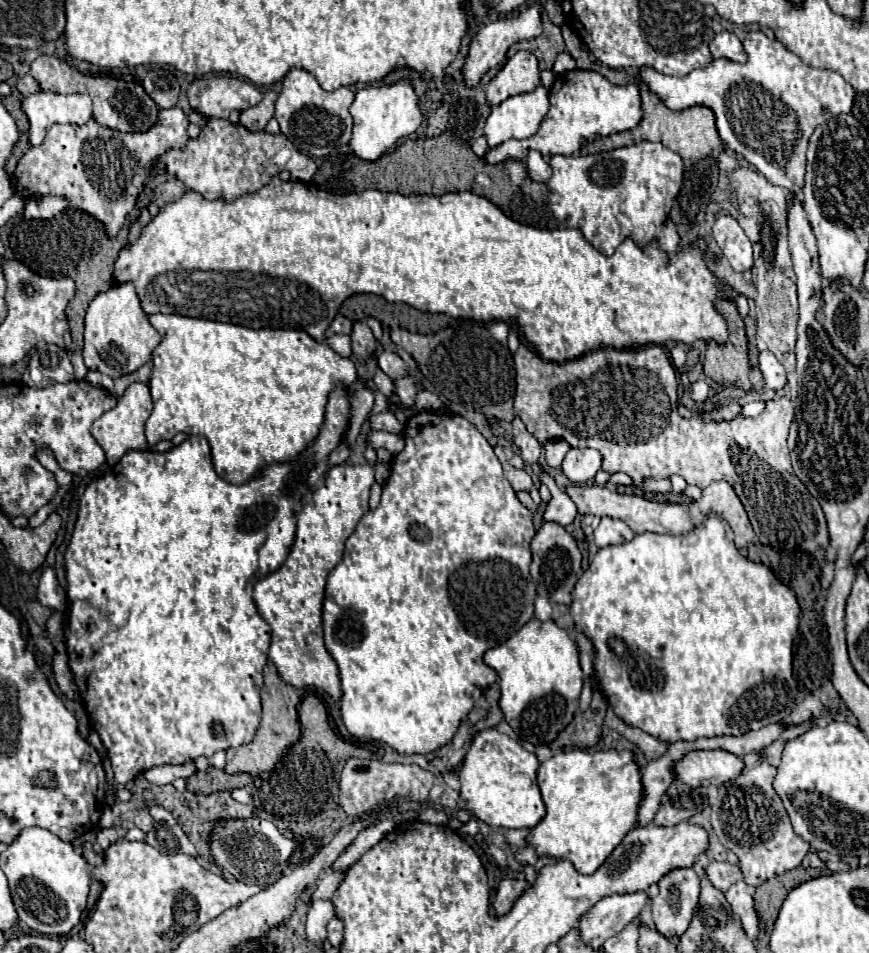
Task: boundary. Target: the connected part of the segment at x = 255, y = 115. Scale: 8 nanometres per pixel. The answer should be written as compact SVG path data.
M266 90L260 104L250 106L250 108L246 108L246 110L240 114L240 124L244 124L244 126L246 126L248 130L252 130L252 132L264 130L266 124L268 124L268 120L274 116L276 98L278 98L278 92L276 92L276 90Z

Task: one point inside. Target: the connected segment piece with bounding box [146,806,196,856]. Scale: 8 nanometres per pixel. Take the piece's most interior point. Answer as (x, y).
(167, 837)

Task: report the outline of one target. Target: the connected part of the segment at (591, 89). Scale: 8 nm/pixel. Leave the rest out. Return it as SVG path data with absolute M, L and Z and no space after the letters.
M570 70L558 74L550 88L550 110L542 120L540 130L524 140L506 140L504 144L490 148L484 156L488 164L498 164L504 160L524 160L528 150L538 150L544 156L578 154L584 142L592 142L600 136L608 136L614 132L624 132L636 128L640 122L640 94L636 84L614 86L602 74L590 70Z

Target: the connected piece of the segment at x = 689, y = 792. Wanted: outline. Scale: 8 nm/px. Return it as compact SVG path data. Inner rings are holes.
M674 780L668 792L662 796L660 810L654 818L656 826L672 826L682 820L690 820L694 814L702 812L708 806L706 788L688 788Z

